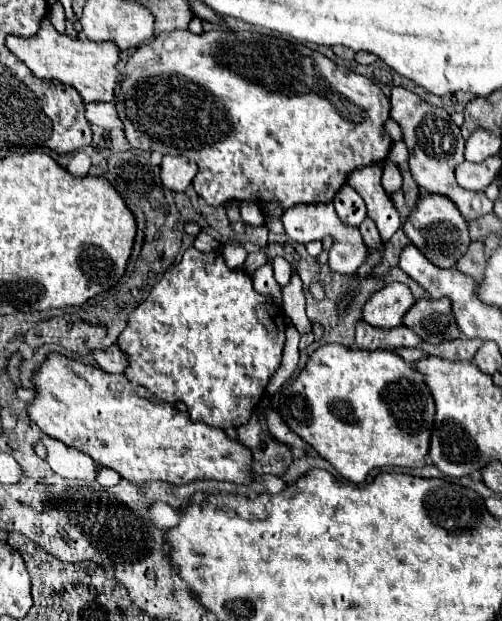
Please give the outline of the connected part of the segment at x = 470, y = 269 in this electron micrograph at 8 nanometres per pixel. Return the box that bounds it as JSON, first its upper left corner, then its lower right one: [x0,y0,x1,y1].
[455,240,485,280]

